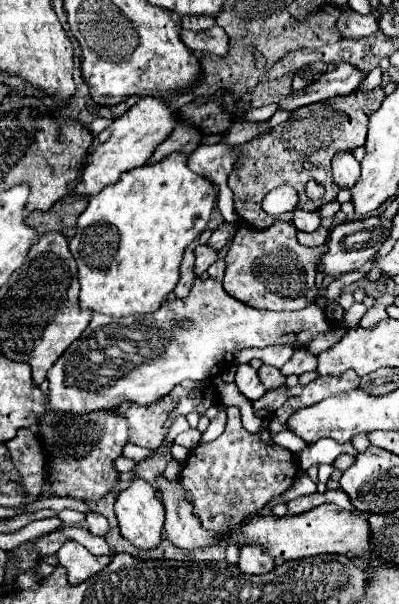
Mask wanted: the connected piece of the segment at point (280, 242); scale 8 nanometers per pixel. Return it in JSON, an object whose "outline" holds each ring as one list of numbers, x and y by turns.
{"outline":[[276,222,266,230,238,224,236,236,226,254,228,266,222,280,224,290,236,300,264,310,300,310,322,298,314,278,318,261,327,251,327,246,306,248,298,244,296,232,298,230,292,222]]}

